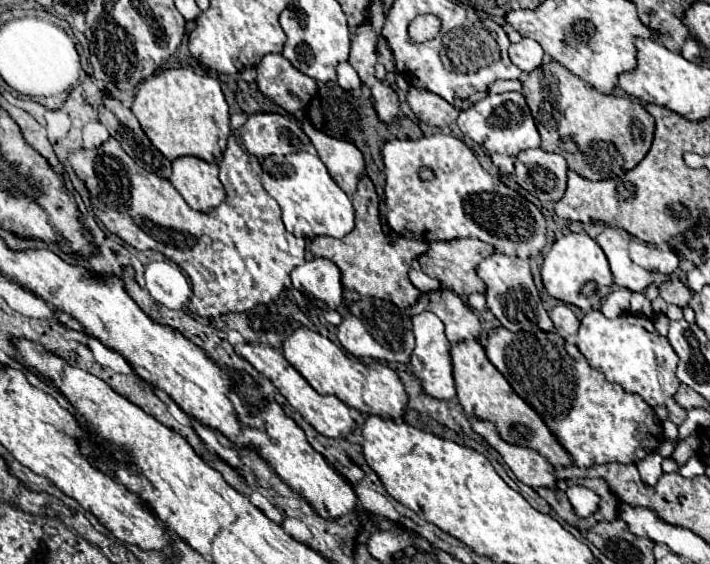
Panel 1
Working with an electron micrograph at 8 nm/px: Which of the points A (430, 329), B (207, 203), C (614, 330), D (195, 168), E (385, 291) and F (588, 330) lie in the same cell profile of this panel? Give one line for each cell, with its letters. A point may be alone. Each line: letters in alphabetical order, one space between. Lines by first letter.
A
B D
C F
E

